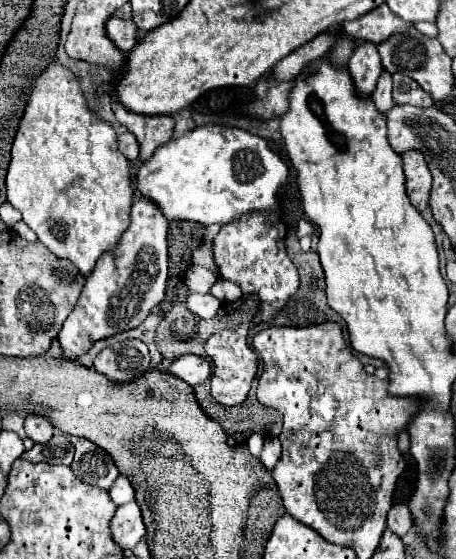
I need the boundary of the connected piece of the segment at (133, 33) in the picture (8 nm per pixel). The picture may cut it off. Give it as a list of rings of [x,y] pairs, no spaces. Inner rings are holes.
[[[111,17],[107,21],[107,35],[121,51],[127,51],[127,53],[139,41],[139,31],[137,31],[135,23],[133,21],[125,21],[125,19],[117,19],[117,17]]]

